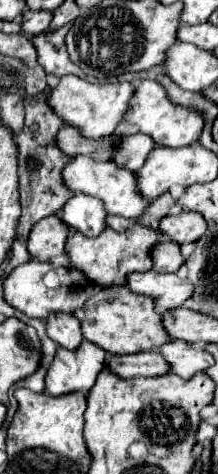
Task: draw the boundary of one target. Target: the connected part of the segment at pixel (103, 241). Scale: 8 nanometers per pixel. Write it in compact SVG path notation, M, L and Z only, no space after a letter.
M135 224L127 228L125 232L115 232L111 228L105 228L99 236L87 238L75 232L67 238L67 256L69 256L69 268L81 270L91 284L97 286L125 286L129 272L145 272L151 270L151 256L149 248L157 242L159 232L149 230L141 224Z

